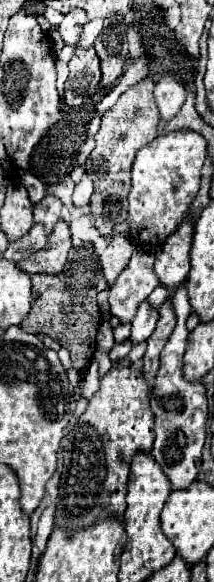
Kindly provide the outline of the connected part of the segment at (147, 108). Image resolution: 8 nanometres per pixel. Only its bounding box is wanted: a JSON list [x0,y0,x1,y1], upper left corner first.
[87,78,159,236]

